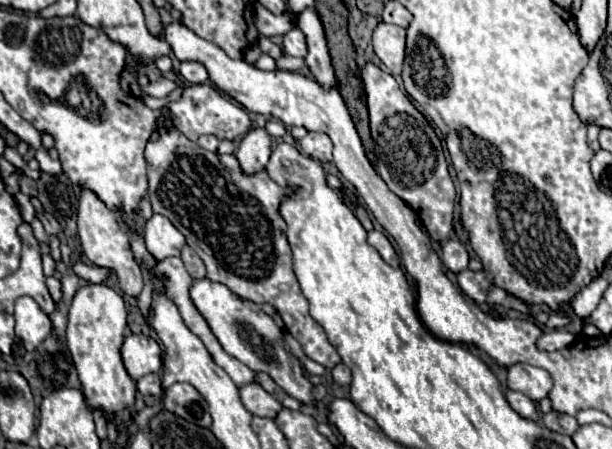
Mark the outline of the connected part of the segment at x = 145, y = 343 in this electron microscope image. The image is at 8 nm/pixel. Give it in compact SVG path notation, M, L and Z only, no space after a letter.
M128 335L122 345L122 361L128 375L132 379L138 379L162 367L162 351L152 337Z

